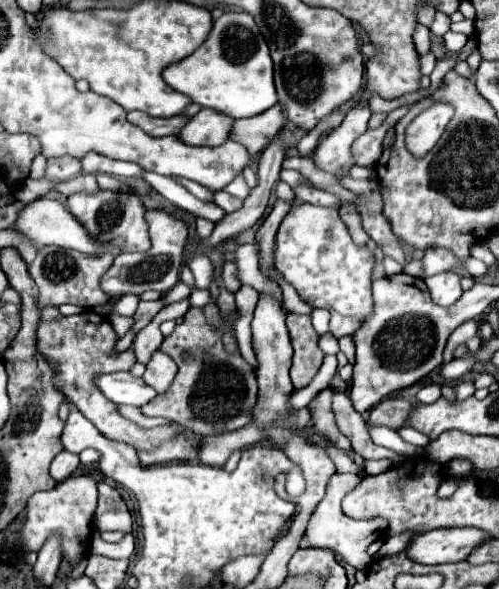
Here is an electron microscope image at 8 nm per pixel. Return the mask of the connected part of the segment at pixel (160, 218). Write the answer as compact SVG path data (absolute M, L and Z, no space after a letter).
M146 210L146 222L150 226L152 248L144 254L118 254L114 258L114 264L100 278L100 288L112 298L124 294L142 294L144 290L158 290L164 294L178 282L178 272L184 262L184 246L188 238L186 222L170 216L164 210Z

